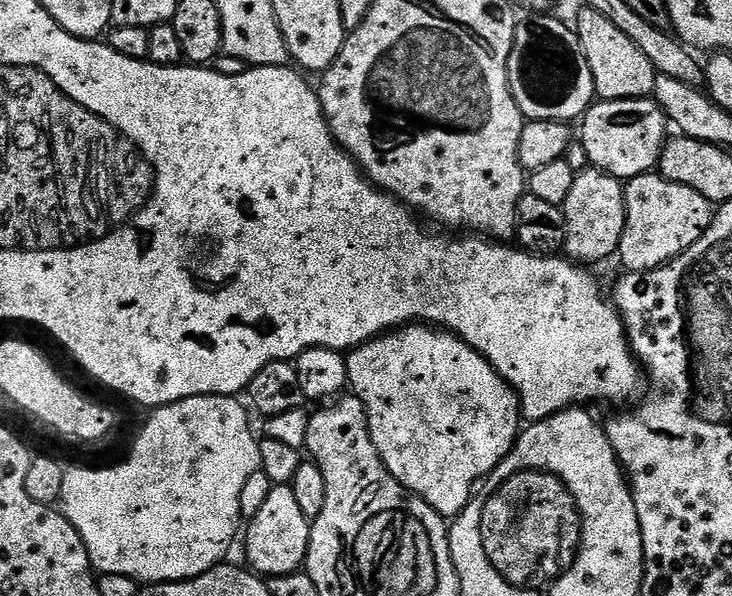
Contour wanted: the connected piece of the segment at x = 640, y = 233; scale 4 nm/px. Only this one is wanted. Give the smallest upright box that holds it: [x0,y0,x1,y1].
[618,174,714,272]

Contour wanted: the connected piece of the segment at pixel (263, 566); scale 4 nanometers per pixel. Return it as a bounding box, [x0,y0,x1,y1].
[244,484,312,578]

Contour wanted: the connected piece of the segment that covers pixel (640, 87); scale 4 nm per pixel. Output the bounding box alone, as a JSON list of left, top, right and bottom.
[574,7,658,100]

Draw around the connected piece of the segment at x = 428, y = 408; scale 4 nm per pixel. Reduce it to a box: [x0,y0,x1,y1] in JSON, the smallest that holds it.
[346,326,522,518]

